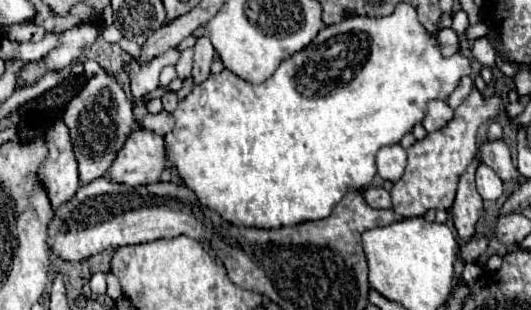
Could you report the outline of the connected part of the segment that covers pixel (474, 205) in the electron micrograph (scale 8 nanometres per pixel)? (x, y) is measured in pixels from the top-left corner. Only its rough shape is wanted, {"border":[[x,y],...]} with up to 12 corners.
{"border":[[473,160],[451,206],[461,244],[471,240],[483,210]]}

